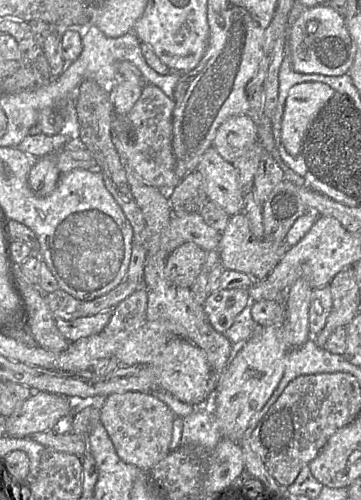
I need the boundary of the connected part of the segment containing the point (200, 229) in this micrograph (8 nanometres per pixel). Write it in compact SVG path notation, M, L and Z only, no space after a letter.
M199 213L172 214L161 239L161 248L169 255L182 244L193 242L205 251L218 250L221 233L207 225Z

